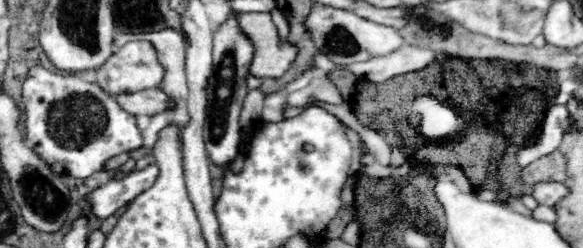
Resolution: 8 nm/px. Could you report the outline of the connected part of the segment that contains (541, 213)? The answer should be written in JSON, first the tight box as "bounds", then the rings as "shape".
{"bounds":[532,205,556,223],"shape":[[[540,205],[540,207],[536,207],[536,209],[534,209],[532,217],[534,217],[534,219],[538,219],[538,221],[546,221],[546,223],[554,223],[554,221],[556,221],[556,211],[554,211],[552,207]]]}

